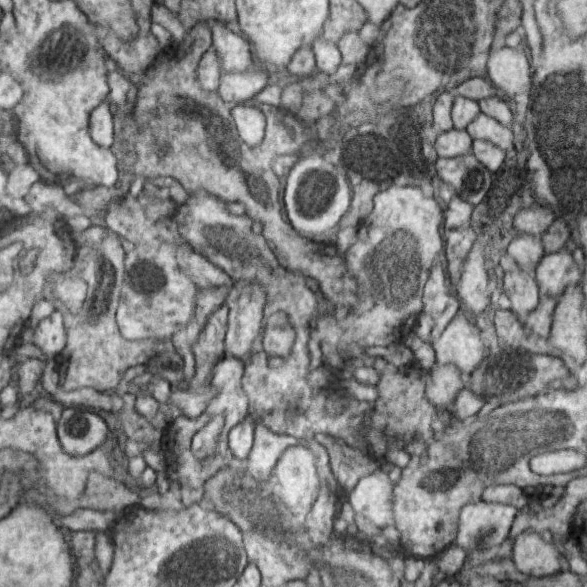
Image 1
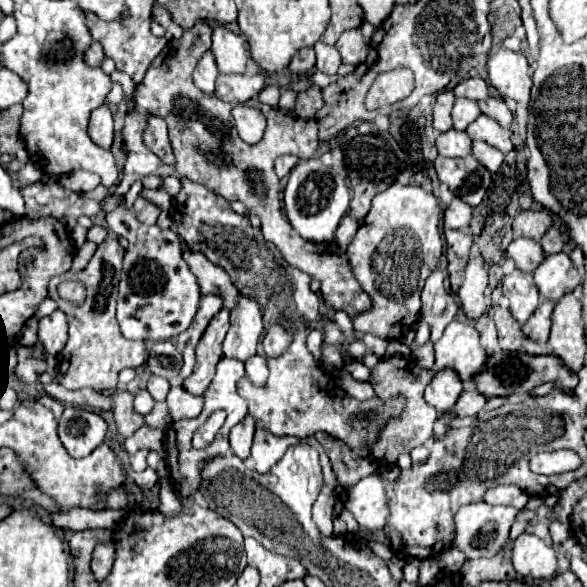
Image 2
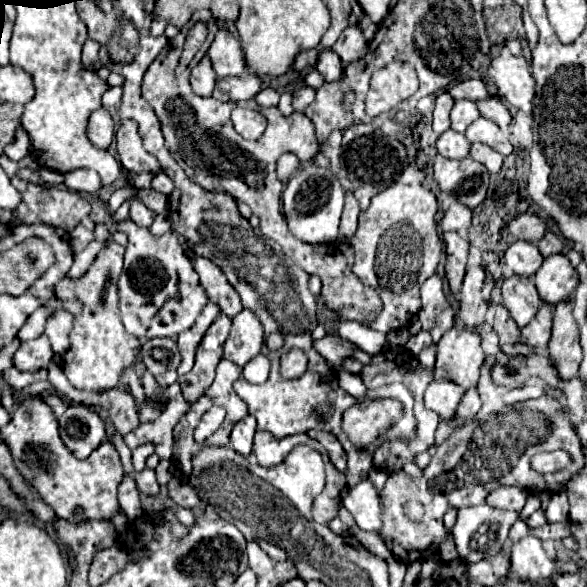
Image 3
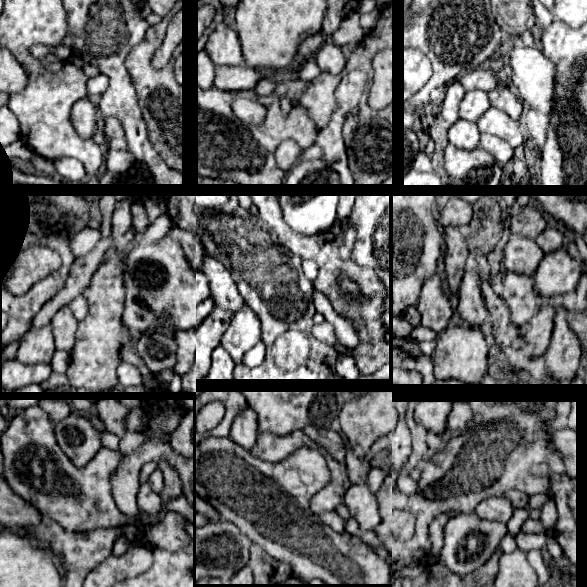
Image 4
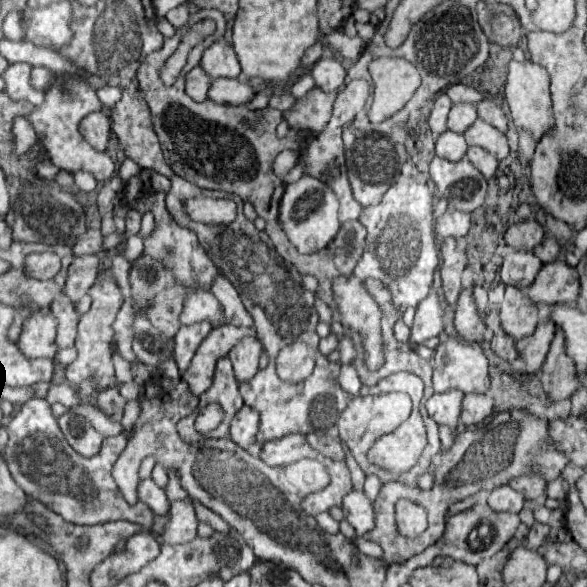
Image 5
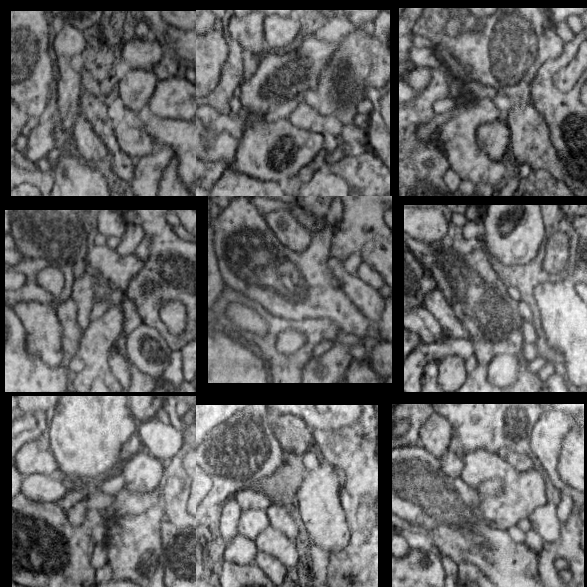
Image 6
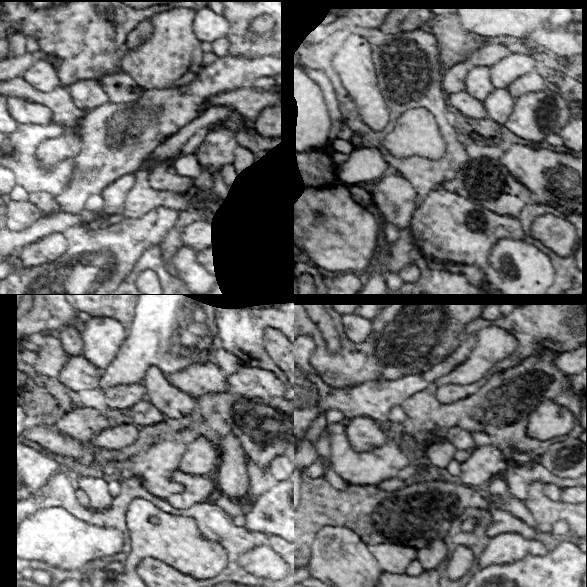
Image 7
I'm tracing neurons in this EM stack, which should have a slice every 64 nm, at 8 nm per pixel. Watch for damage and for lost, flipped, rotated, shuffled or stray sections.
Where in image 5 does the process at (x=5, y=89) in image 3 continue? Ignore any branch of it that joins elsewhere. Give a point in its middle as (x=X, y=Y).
(x=18, y=76)

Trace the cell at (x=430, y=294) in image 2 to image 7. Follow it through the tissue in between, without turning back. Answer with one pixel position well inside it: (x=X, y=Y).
(x=97, y=490)

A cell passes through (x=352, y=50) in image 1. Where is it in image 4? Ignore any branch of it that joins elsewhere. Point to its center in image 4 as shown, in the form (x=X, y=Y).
(x=350, y=33)

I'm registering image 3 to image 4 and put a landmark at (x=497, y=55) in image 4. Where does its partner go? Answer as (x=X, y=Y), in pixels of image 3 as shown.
(x=485, y=66)

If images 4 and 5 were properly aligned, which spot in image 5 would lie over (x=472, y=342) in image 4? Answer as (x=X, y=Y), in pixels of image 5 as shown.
(x=471, y=350)

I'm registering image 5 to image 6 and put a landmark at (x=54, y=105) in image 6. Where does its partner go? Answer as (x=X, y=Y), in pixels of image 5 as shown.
(x=435, y=290)

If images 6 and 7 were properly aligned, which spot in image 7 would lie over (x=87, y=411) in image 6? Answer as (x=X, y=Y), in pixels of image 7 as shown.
(x=313, y=224)

